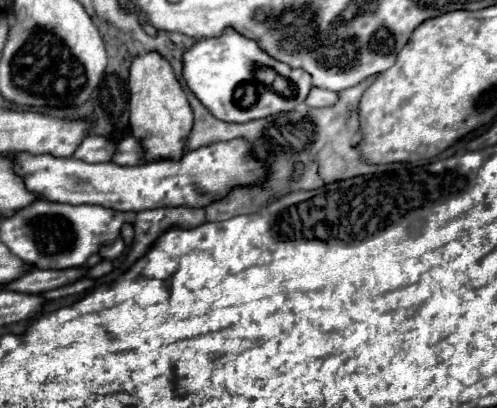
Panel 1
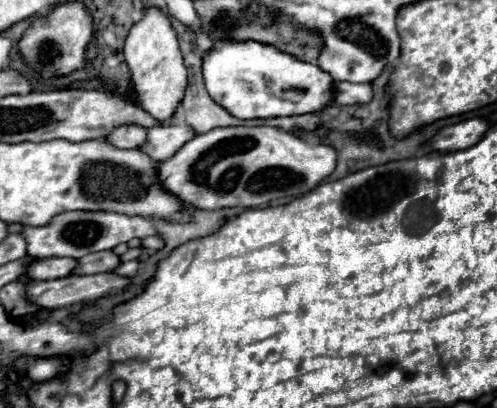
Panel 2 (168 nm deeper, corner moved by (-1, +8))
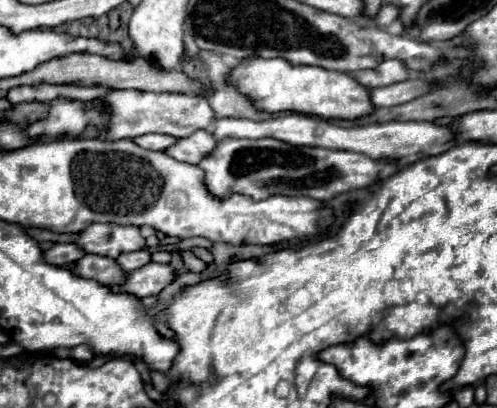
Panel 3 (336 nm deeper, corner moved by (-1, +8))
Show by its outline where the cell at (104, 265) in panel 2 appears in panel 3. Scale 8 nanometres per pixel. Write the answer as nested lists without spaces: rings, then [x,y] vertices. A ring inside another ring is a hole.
[[[137,250],[137,252],[127,252],[127,254],[121,254],[117,258],[119,266],[125,270],[125,272],[131,272],[131,270],[137,270],[145,264],[151,262],[151,252],[149,250]]]

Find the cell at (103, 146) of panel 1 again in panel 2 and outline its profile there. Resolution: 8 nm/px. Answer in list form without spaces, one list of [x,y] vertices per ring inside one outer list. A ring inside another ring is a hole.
[[[121,124],[113,128],[105,140],[115,148],[139,148],[145,142],[145,128],[139,124]]]

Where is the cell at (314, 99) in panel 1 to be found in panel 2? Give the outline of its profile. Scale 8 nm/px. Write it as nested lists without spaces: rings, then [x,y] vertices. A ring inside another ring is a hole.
[[[335,82],[333,84],[333,102],[337,104],[365,104],[373,96],[369,84],[353,82]]]

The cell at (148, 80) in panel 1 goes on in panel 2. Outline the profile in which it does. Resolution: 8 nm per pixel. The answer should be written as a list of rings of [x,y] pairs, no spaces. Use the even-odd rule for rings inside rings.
[[[157,8],[145,10],[141,22],[137,22],[131,28],[129,36],[127,36],[127,42],[125,42],[125,62],[127,62],[129,72],[131,72],[131,82],[133,82],[133,88],[135,88],[135,94],[137,94],[137,102],[157,122],[161,122],[161,124],[167,122],[175,114],[175,110],[179,108],[181,96],[185,96],[185,84],[187,84],[187,70],[183,66],[183,58],[181,58],[181,52],[179,52],[177,36],[175,36],[175,30],[171,28],[169,16],[161,14]]]

